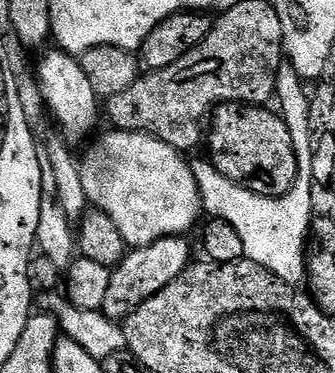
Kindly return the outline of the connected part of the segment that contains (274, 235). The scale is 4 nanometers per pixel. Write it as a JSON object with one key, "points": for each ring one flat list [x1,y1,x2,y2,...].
{"points":[[283,56,276,74,274,97,279,102,279,115,283,117,295,149,296,180,283,196,257,195,245,187,224,178,208,159,192,161,190,168,200,191,202,211,210,218,230,222,243,241,245,259,263,266,288,284,297,286,306,277,307,241,312,229,313,203,311,190,314,178,313,143,310,136,310,102,308,91,289,57]]}

